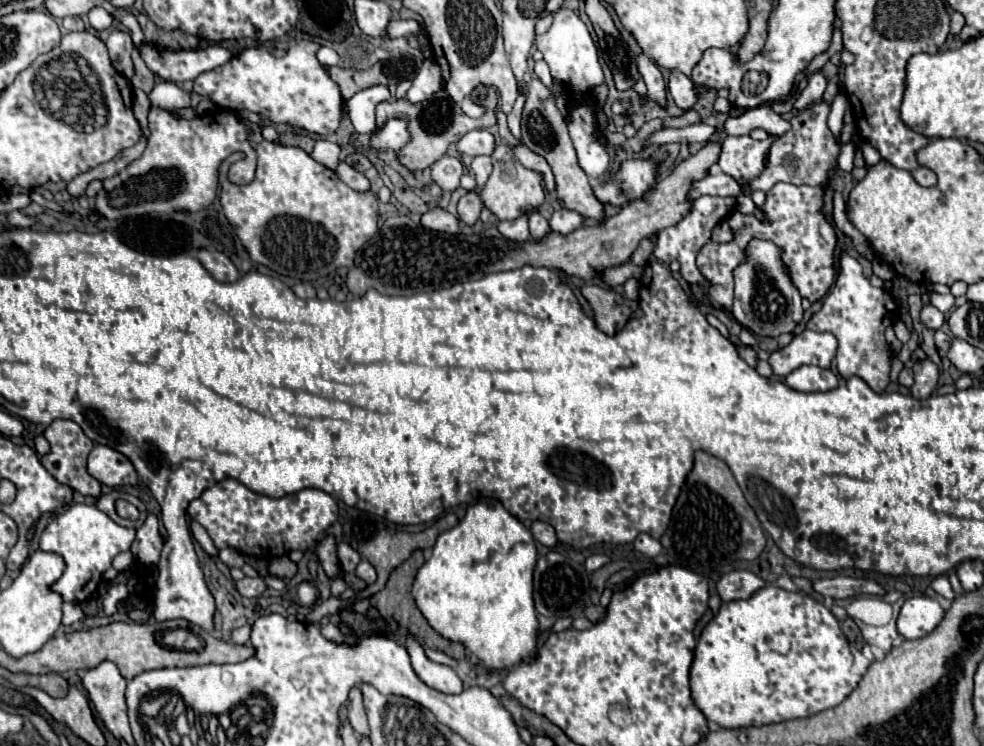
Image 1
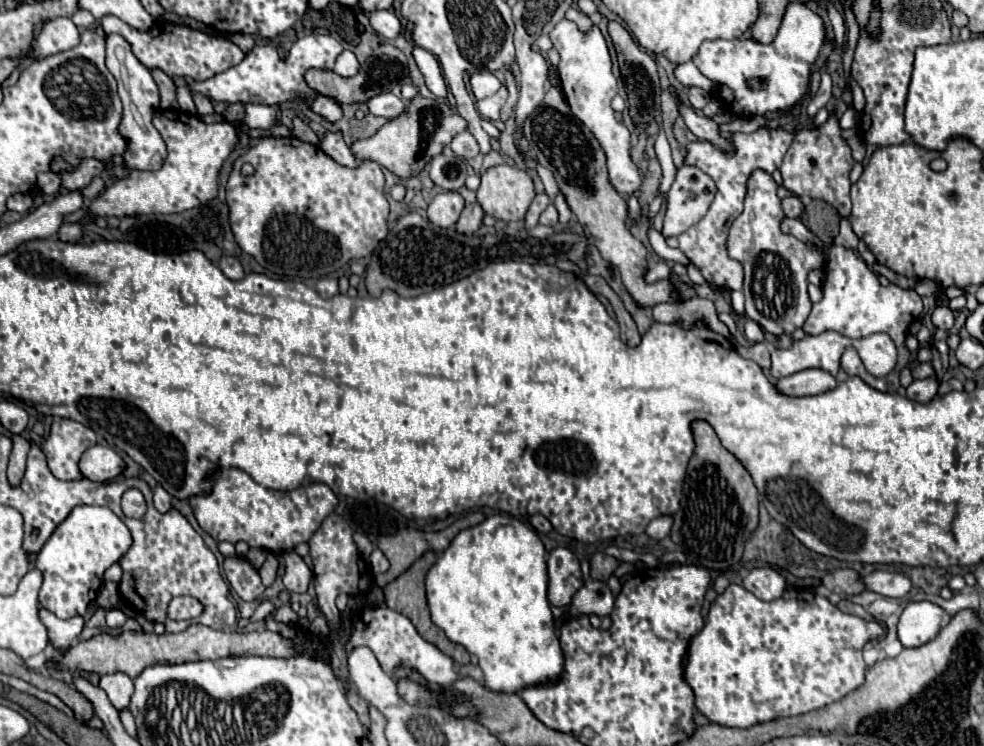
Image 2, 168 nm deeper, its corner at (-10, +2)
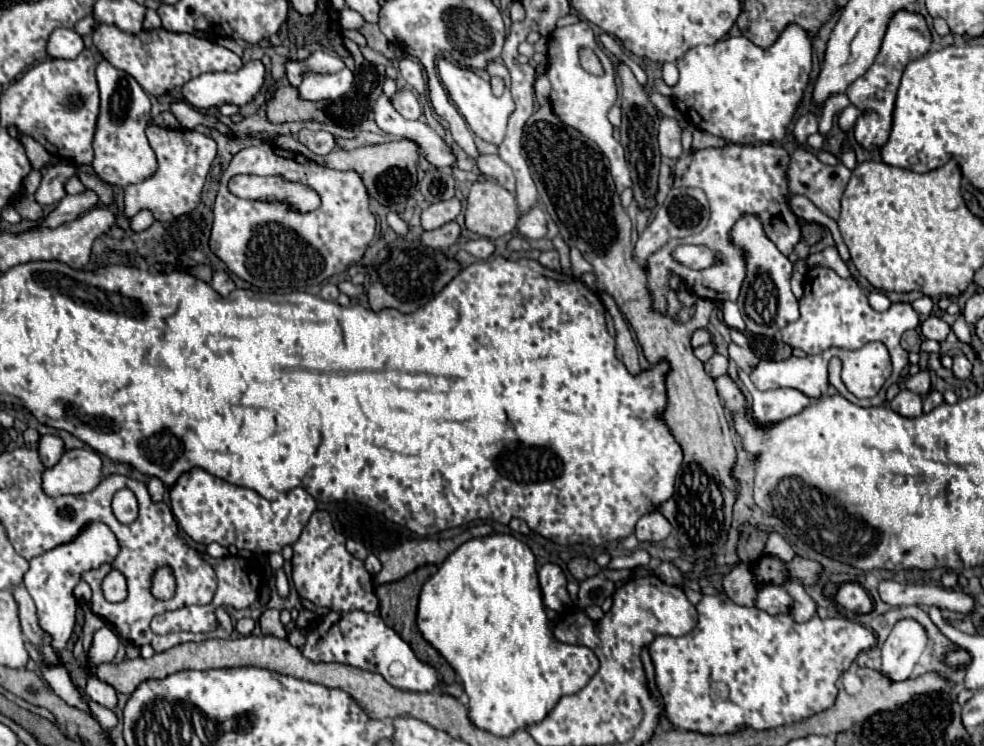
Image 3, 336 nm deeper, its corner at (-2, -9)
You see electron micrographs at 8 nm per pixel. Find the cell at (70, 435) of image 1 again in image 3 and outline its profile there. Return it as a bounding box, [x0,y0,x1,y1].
[38,435,64,467]

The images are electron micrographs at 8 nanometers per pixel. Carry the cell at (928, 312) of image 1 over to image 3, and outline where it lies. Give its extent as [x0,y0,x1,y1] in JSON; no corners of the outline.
[920,315,950,341]

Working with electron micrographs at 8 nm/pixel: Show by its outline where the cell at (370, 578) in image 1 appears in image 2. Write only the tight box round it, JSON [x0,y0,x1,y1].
[370,550,388,574]

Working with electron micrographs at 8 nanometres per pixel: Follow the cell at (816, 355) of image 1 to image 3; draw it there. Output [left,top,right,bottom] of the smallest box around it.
[750,349,838,399]

